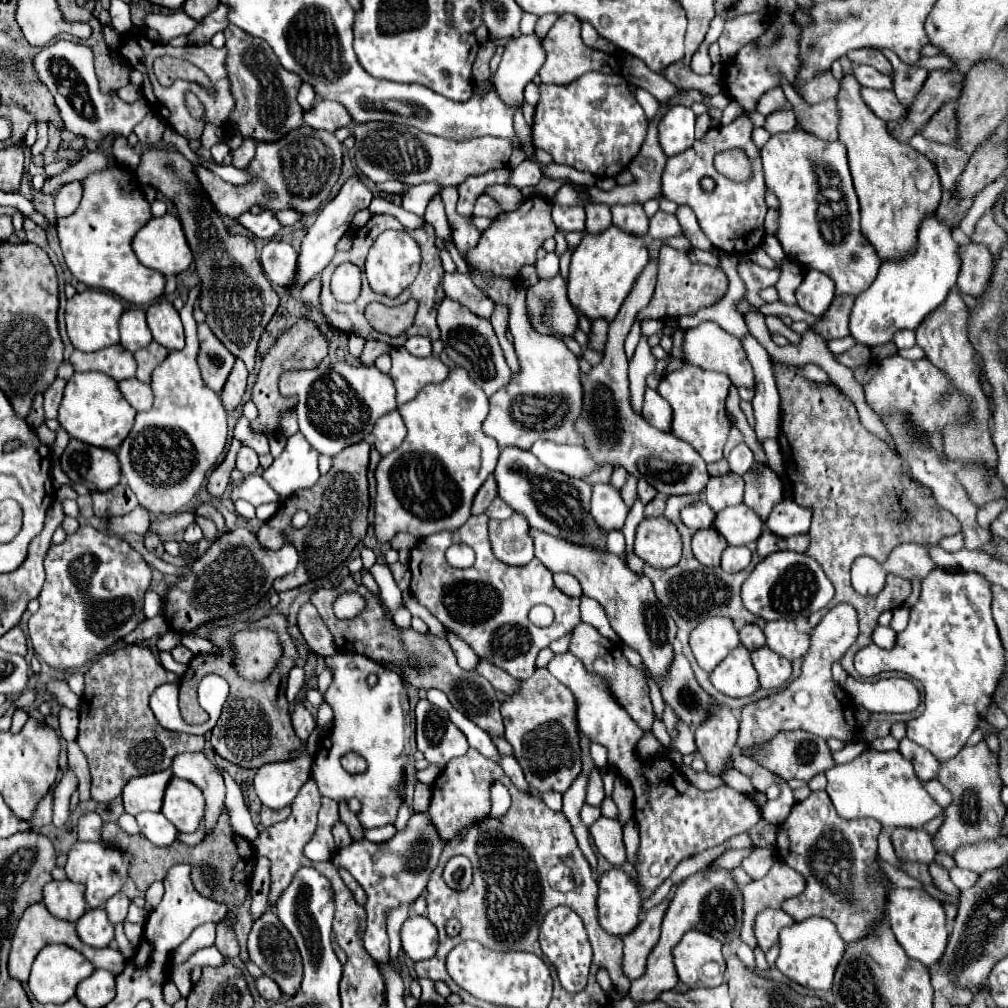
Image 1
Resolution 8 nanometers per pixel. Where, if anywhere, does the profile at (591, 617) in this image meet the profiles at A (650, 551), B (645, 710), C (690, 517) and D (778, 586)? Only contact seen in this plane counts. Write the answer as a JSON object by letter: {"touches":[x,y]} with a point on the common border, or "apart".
{"A":"apart","B":{"touches":[598,631]},"C":"apart","D":"apart"}

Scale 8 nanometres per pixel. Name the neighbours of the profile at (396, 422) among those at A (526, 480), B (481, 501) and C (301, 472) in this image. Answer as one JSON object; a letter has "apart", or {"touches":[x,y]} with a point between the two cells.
{"A":"apart","B":"apart","C":"apart"}

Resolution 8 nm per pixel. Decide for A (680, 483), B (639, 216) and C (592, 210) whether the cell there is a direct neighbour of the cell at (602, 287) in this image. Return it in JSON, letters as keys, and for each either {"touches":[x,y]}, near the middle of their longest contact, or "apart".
{"A":{"touches":[630,290]},"B":{"touches":[628,232]},"C":{"touches":[598,233]}}

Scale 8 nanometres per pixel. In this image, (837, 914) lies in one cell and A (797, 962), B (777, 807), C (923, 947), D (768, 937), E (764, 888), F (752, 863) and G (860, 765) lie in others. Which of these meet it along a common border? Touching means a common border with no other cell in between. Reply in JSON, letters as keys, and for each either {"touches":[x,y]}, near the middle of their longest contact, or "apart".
{"A":{"touches":[829,920]},"B":{"touches":[787,815]},"C":{"touches":[886,900]},"D":{"touches":[788,914]},"E":{"touches":[797,872]},"F":{"touches":[776,853]},"G":{"touches":[850,818]}}

